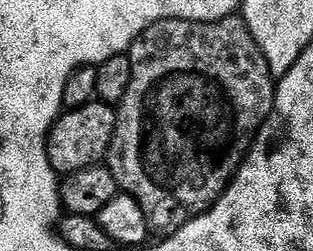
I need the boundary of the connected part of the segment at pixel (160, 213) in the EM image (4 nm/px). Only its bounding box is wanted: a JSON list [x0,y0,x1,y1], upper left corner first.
[106,16,277,232]

